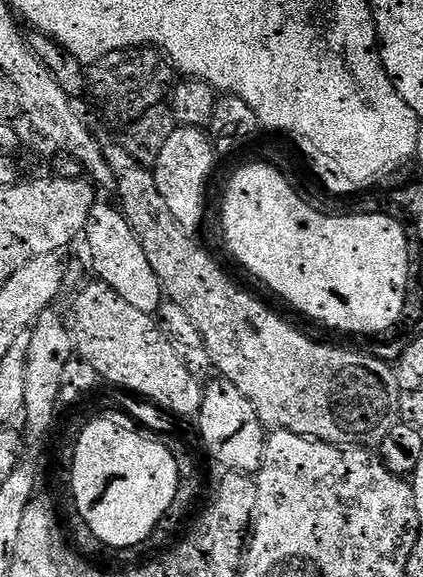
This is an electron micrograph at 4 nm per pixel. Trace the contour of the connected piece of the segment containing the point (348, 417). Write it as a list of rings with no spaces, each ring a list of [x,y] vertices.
[[[104,133],[98,135],[98,144],[102,146],[104,157],[108,161],[108,165],[114,174],[114,187],[118,191],[120,202],[120,210],[125,215],[131,228],[138,235],[138,239],[142,243],[144,253],[148,257],[148,265],[152,265],[152,269],[156,273],[156,277],[160,277],[162,289],[167,300],[170,299],[194,322],[196,330],[202,334],[202,343],[206,346],[206,351],[210,354],[210,359],[214,362],[214,367],[219,376],[229,381],[232,385],[236,385],[236,389],[240,389],[240,393],[244,393],[244,397],[248,397],[248,401],[252,401],[252,409],[256,409],[256,417],[260,417],[262,426],[274,431],[287,431],[288,433],[296,433],[302,435],[306,439],[318,439],[321,443],[331,443],[333,447],[345,447],[347,449],[374,449],[384,441],[384,437],[388,437],[388,433],[392,433],[392,429],[398,426],[400,416],[400,397],[398,396],[398,375],[388,364],[382,359],[373,359],[370,355],[361,355],[358,351],[345,351],[342,347],[329,347],[326,343],[317,343],[314,339],[309,339],[306,335],[301,335],[296,328],[290,323],[285,323],[280,316],[274,311],[269,311],[264,304],[258,299],[253,299],[246,291],[241,291],[228,276],[222,272],[222,267],[194,240],[195,236],[191,232],[185,231],[176,221],[176,217],[172,217],[172,213],[168,213],[168,205],[164,201],[164,197],[160,197],[160,189],[156,189],[156,181],[154,180],[154,172],[151,168],[144,166],[140,161],[136,161],[132,154],[128,153],[123,144],[113,139],[110,135]]]

